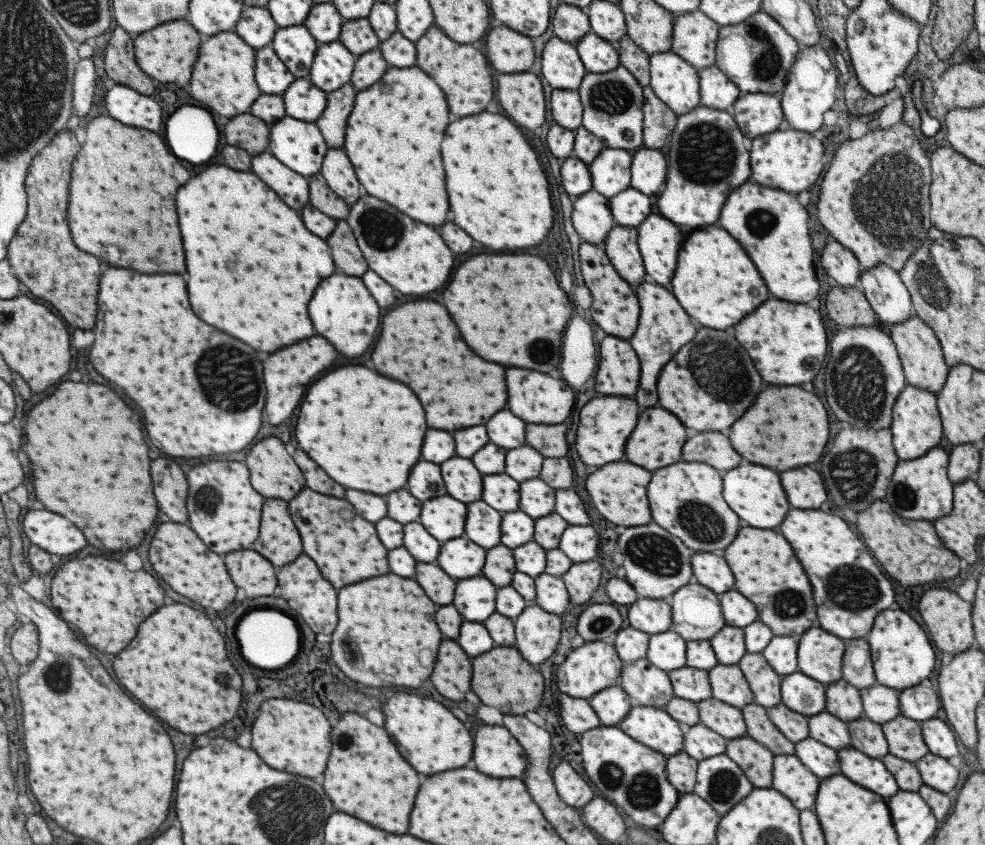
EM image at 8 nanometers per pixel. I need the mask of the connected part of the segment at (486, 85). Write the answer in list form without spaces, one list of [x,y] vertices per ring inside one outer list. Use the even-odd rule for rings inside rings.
[[[435,25],[429,27],[425,35],[420,36],[414,45],[417,50],[415,66],[421,68],[425,74],[429,74],[443,90],[451,114],[469,116],[469,114],[483,112],[483,108],[493,96],[493,84],[491,84],[487,60],[479,50],[467,44],[455,44],[453,40],[443,36],[443,32]]]

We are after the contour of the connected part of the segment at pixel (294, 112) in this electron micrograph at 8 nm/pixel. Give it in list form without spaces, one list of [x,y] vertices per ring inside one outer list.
[[[309,76],[296,78],[280,95],[287,116],[315,123],[326,105],[326,92],[310,81]]]

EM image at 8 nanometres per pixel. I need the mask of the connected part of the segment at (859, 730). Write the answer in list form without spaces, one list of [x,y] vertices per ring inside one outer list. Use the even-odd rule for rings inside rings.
[[[852,720],[846,722],[846,725],[853,748],[873,758],[887,754],[886,740],[883,740],[879,724],[873,724],[869,720]]]

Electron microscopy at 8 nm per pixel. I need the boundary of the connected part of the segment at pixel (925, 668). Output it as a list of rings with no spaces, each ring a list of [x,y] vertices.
[[[901,610],[878,612],[869,630],[867,642],[869,642],[871,660],[873,660],[873,672],[881,686],[903,690],[903,688],[925,683],[935,666],[932,644],[928,640],[925,629],[921,624],[917,624],[915,616],[911,618]]]

